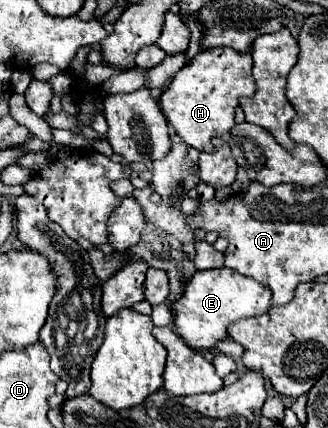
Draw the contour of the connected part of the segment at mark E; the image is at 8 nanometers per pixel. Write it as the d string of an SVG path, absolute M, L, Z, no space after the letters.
M231 268L203 270L195 272L195 276L187 282L183 294L171 308L177 334L185 340L185 344L189 344L191 348L211 348L227 336L227 326L231 322L265 314L271 308L271 290Z

